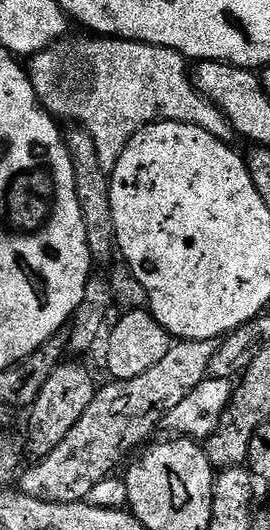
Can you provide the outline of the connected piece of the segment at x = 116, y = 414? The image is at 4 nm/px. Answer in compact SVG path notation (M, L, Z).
M182 340L170 346L167 355L156 366L151 366L151 370L146 370L145 373L130 380L113 380L106 388L98 387L90 406L83 412L79 422L76 422L75 426L72 426L71 430L67 432L63 442L59 443L51 454L47 454L45 458L29 466L33 468L27 469L28 467L26 467L20 473L20 491L25 492L31 498L39 498L43 502L51 504L85 502L88 494L99 485L99 482L112 477L118 471L116 468L121 463L123 463L122 465L126 463L125 456L135 446L141 443L144 445L147 442L145 440L150 436L151 430L164 421L165 414L173 410L175 406L179 406L179 403L191 394L191 390L195 390L195 386L199 386L199 382L206 380L211 366L211 358L215 358L217 346L218 341L216 340Z

